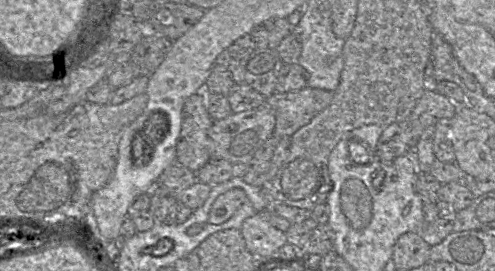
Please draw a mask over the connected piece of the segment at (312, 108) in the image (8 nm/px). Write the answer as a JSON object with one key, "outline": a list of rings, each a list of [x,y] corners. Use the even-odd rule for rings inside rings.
{"outline":[[[308,86],[299,91],[274,92],[265,101],[275,115],[273,136],[291,137],[323,111],[331,103],[332,98],[332,91]]]}

